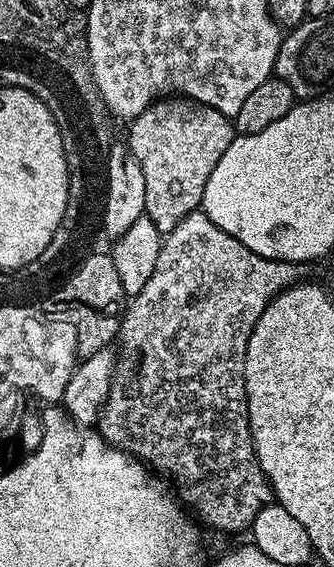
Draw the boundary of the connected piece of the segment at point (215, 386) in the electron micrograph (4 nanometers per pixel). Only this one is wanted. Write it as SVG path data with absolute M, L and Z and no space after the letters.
M196 210L183 218L173 231L163 236L161 254L157 254L157 270L153 270L153 278L149 278L145 290L141 290L141 294L137 294L126 305L121 317L117 337L119 348L117 347L115 374L111 377L111 389L105 394L103 411L97 421L97 431L108 444L115 448L126 449L136 460L141 460L154 469L160 477L168 476L175 483L174 491L177 493L178 499L188 509L196 508L219 532L246 533L257 514L261 513L262 508L273 503L271 484L265 478L265 474L257 462L251 437L247 391L245 390L245 374L247 373L245 350L249 342L249 334L253 334L253 326L257 326L257 318L261 318L265 306L277 293L284 292L286 288L292 288L295 284L300 283L306 277L303 275L306 274L307 268L306 263L292 264L289 260L270 260L261 254L253 254L253 250L249 250L249 246L245 246L241 242L237 242L237 238L225 234L225 230L216 226L202 210Z

